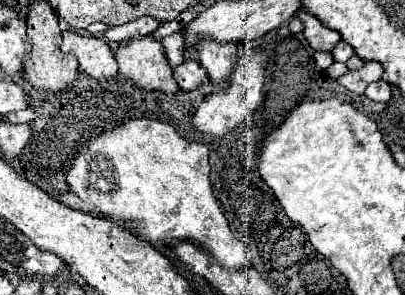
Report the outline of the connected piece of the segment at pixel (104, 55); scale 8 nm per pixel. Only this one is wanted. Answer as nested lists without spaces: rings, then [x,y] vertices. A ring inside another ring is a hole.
[[[68,29],[62,33],[62,49],[68,49],[68,53],[78,59],[80,69],[86,75],[96,79],[110,79],[118,73],[118,63],[104,39]]]

